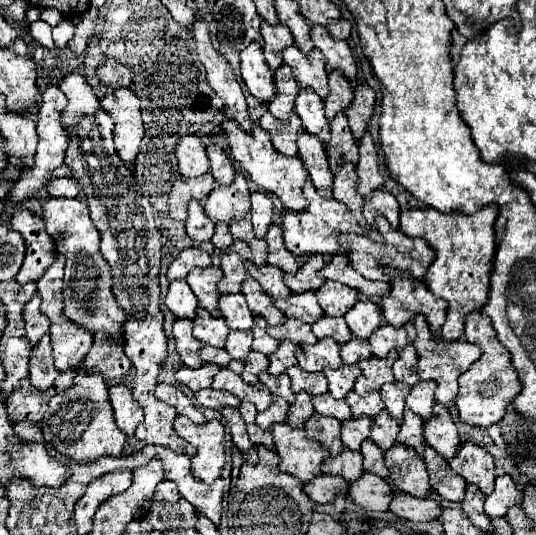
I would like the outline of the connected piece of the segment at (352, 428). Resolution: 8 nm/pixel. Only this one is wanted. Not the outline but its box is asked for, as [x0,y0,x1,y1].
[342,418,372,452]

